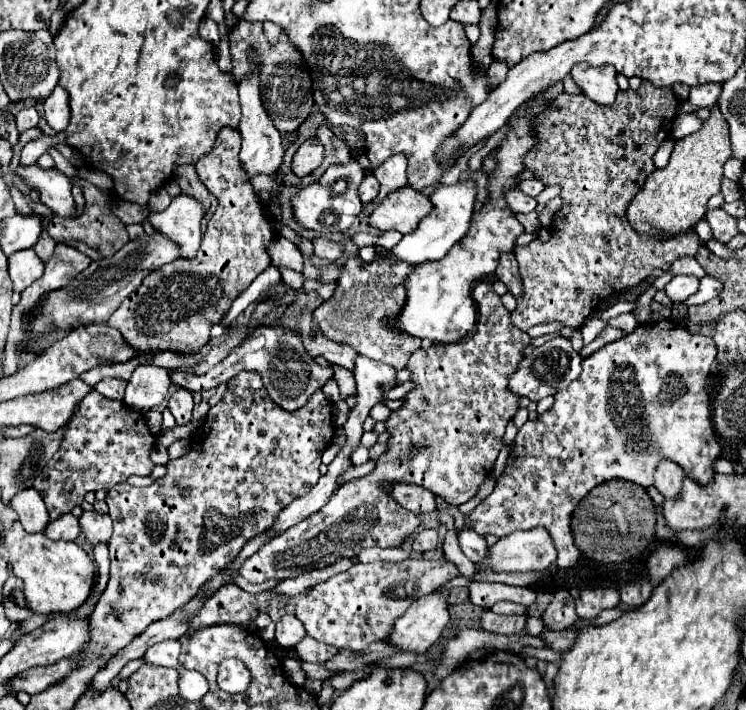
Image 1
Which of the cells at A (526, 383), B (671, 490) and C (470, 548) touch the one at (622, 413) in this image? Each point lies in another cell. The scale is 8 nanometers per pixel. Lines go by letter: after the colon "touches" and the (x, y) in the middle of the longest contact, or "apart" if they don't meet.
A: touches (574, 379)
B: touches (672, 460)
C: touches (476, 531)

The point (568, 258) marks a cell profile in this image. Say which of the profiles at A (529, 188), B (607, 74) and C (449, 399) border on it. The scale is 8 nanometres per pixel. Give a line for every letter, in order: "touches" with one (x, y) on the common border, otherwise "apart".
A: touches (540, 181)
B: touches (597, 102)
C: touches (514, 325)

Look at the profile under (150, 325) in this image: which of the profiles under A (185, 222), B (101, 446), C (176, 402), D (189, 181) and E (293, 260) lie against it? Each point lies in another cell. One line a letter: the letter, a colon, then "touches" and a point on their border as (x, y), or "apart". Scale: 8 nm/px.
A: touches (196, 251)
B: apart
C: apart
D: touches (201, 180)
E: touches (268, 251)

